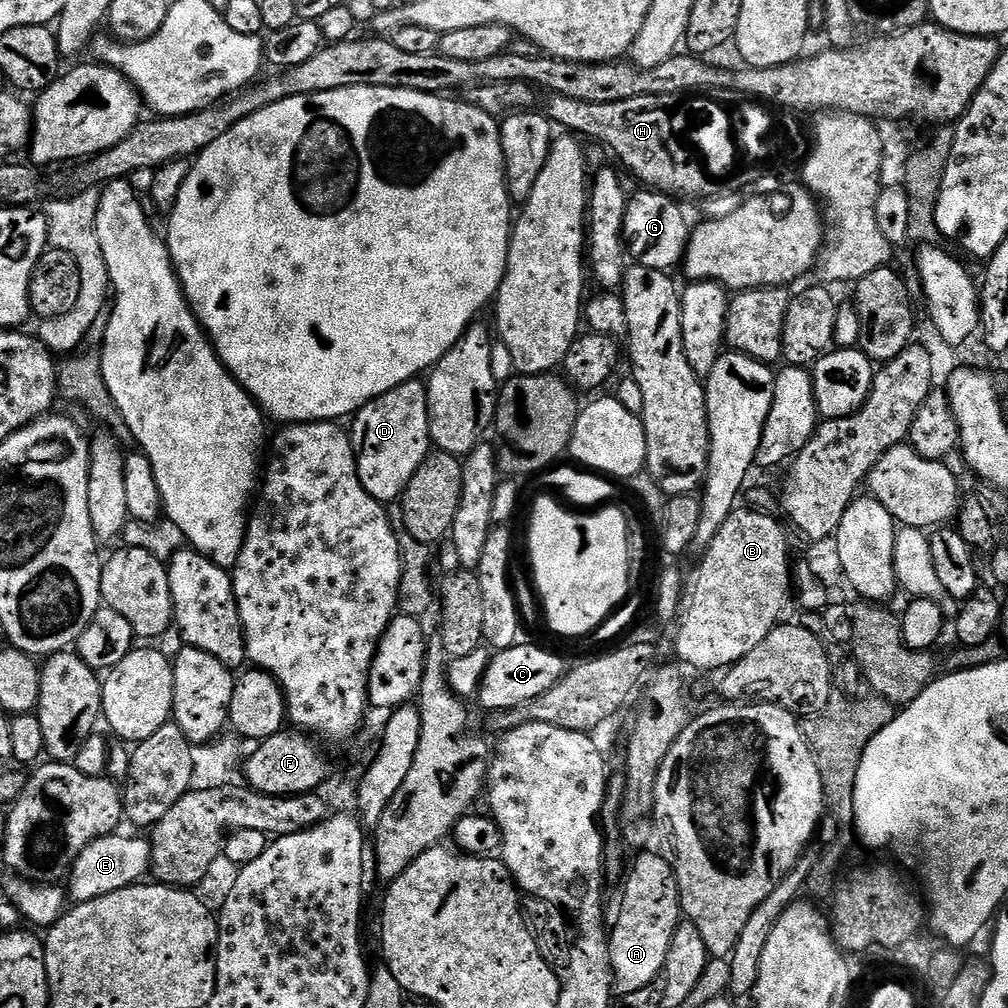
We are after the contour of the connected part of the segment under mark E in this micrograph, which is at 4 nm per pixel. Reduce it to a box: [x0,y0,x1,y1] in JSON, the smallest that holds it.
[66,834,152,901]

